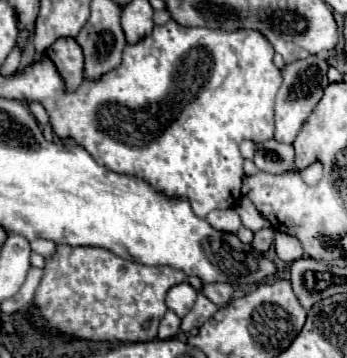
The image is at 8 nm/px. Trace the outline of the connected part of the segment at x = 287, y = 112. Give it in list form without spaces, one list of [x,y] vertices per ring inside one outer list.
[[[309,55],[307,59],[293,61],[281,69],[283,83],[281,83],[277,99],[275,99],[275,139],[277,141],[281,141],[281,143],[295,141],[303,123],[307,121],[307,117],[311,115],[315,105],[321,101],[323,91],[329,85],[327,69],[329,69],[329,63],[321,55]]]

